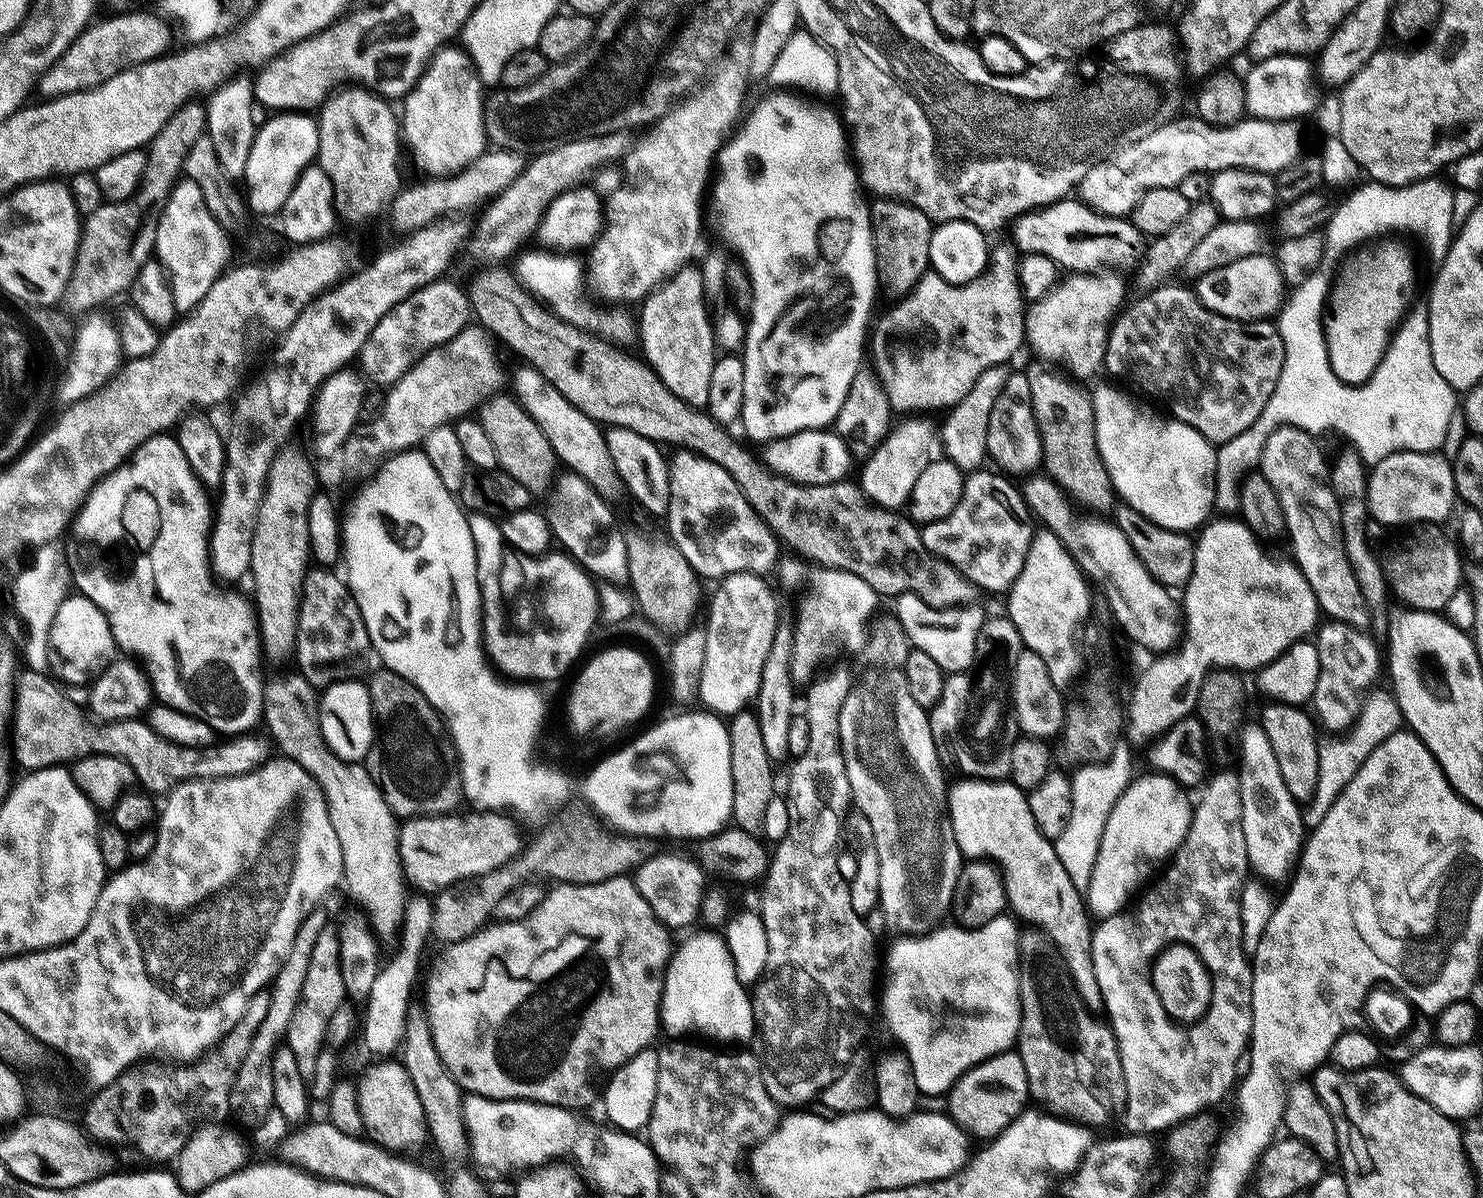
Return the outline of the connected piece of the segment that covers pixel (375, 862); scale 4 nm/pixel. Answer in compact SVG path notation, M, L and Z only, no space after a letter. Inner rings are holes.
M293 674L293 676L276 676L273 680L269 679L264 685L264 711L262 713L262 724L268 727L267 735L270 737L271 743L280 747L279 755L281 757L298 762L298 766L302 766L304 770L309 772L320 784L320 789L324 791L324 797L328 802L330 810L330 822L334 825L334 834L338 834L338 842L342 846L342 866L344 867L343 887L348 887L348 892L357 900L359 907L363 910L368 920L372 923L372 929L377 937L385 938L384 936L395 937L398 929L404 922L404 905L406 903L406 881L404 879L404 871L401 868L400 851L398 850L398 838L400 830L398 827L398 817L390 810L390 806L386 802L386 798L380 792L380 786L377 780L371 777L365 765L360 762L343 760L338 758L338 754L334 754L326 746L326 738L322 738L322 730L320 729L320 714L318 711L318 692L313 688L310 681L302 675Z

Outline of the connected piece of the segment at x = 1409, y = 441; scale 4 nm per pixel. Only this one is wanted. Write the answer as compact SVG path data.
M1320 266L1311 272L1306 282L1295 285L1287 293L1279 310L1275 326L1280 331L1284 343L1284 361L1282 374L1278 374L1278 386L1274 386L1274 394L1270 394L1270 402L1258 414L1254 426L1242 430L1238 438L1219 445L1216 448L1216 503L1221 513L1232 514L1240 507L1240 491L1238 485L1246 473L1255 469L1260 463L1260 455L1266 446L1266 438L1274 430L1285 426L1300 428L1311 432L1313 436L1323 437L1323 432L1333 428L1340 436L1345 436L1347 443L1356 450L1368 466L1382 462L1395 452L1434 452L1443 449L1444 439L1448 436L1448 427L1452 424L1452 415L1458 412L1458 393L1455 388L1438 374L1434 366L1434 354L1430 354L1430 322L1427 307L1413 307L1400 321L1388 349L1380 359L1380 365L1364 384L1343 384L1334 374L1328 357L1328 346L1324 340L1324 317L1330 295L1330 285L1334 276Z

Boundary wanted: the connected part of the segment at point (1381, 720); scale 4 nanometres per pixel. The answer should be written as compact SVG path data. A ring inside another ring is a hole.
M1373 687L1365 695L1358 718L1346 734L1328 738L1328 741L1325 739L1321 743L1318 750L1318 784L1314 786L1311 799L1302 808L1305 829L1316 828L1318 822L1326 818L1326 813L1330 811L1330 806L1334 806L1338 794L1346 790L1346 782L1350 782L1350 778L1358 774L1358 766L1362 766L1362 762L1366 762L1366 758L1370 758L1370 754L1374 754L1374 750L1378 750L1378 746L1382 746L1382 742L1386 742L1390 734L1401 731L1404 724L1402 710L1391 691L1387 687L1380 687Z

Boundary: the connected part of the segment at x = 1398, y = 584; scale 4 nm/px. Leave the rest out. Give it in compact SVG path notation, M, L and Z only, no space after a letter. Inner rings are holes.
M1424 536L1394 553L1383 565L1391 595L1398 596L1409 608L1443 613L1466 576L1465 565L1460 565L1461 549L1453 541L1452 544L1444 536Z

